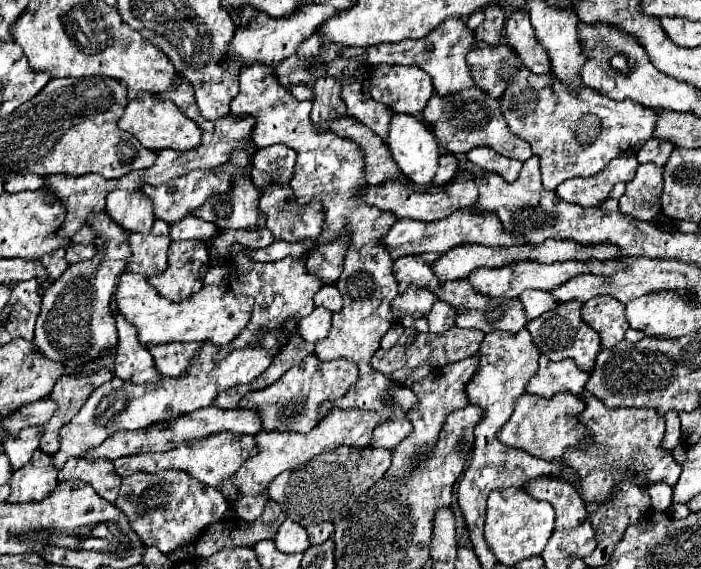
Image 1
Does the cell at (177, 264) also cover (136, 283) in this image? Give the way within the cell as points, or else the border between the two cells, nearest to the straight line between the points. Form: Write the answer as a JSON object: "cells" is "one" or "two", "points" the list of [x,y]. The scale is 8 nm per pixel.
{"cells":"two","points":[[148,276],[147,281],[164,298],[173,301],[180,301],[188,296],[192,296],[192,294],[199,292],[203,286]]}

